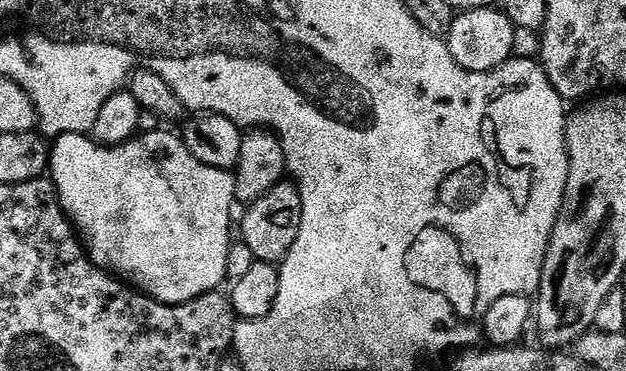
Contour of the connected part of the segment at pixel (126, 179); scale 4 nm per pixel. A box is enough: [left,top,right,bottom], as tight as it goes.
[48,130,237,304]

